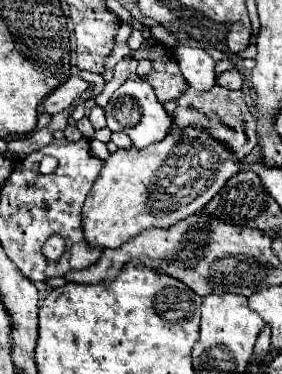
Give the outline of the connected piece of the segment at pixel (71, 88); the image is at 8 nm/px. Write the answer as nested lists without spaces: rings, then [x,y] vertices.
[[[69,76],[67,82],[63,82],[61,86],[57,86],[57,90],[53,90],[51,94],[45,96],[43,106],[49,114],[57,114],[57,112],[69,108],[79,98],[79,94],[87,88],[89,88],[89,82],[85,82],[79,76]]]

